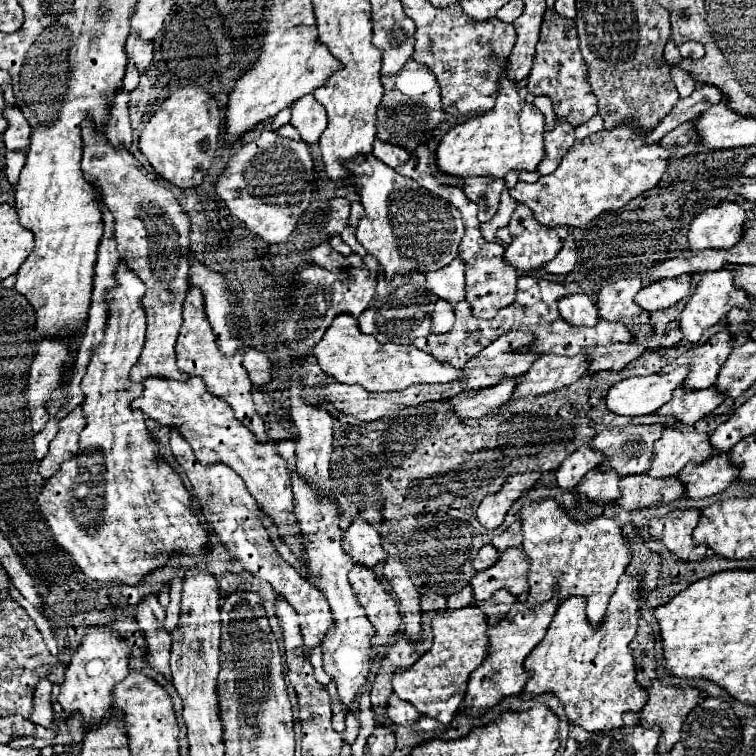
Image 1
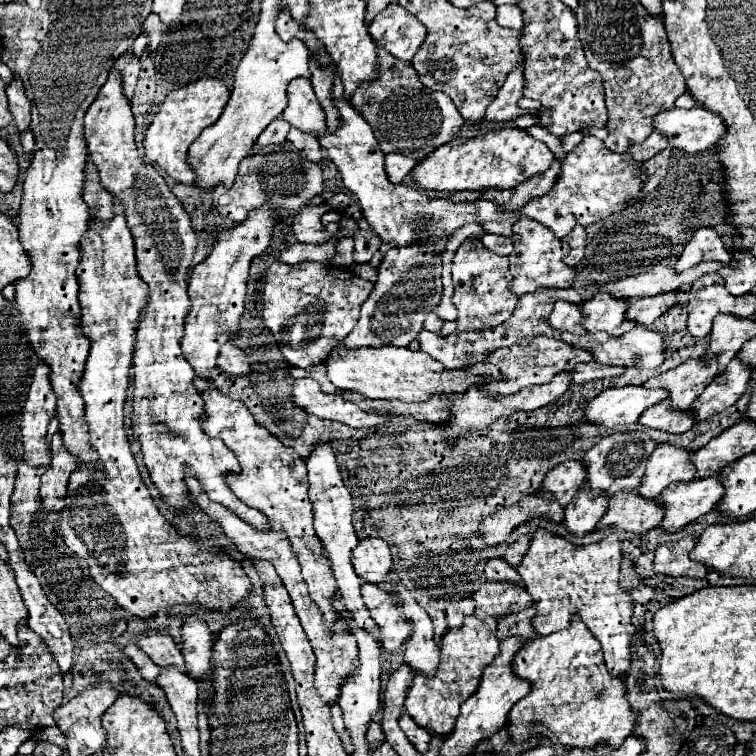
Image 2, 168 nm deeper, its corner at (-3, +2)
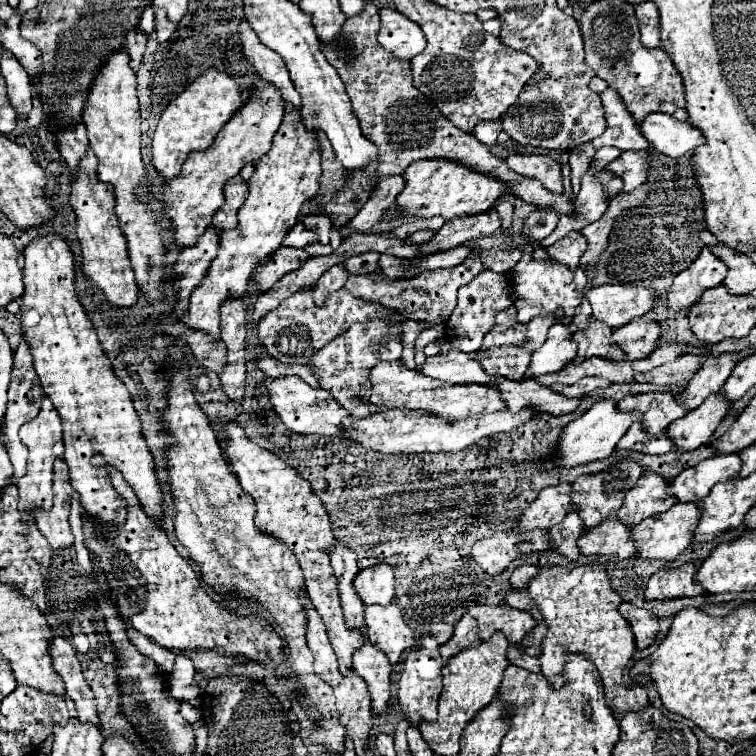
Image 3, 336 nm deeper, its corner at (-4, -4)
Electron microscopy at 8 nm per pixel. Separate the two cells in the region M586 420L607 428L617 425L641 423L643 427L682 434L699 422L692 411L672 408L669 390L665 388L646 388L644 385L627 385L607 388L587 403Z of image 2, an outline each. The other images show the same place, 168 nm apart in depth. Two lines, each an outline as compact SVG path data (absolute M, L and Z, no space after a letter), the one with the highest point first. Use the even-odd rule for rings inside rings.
M627 385L607 388L587 403L586 420L607 428L637 423L641 414L654 404L669 398L665 388Z
M670 399L663 400L645 410L638 421L650 429L682 434L699 422L692 411L672 408Z

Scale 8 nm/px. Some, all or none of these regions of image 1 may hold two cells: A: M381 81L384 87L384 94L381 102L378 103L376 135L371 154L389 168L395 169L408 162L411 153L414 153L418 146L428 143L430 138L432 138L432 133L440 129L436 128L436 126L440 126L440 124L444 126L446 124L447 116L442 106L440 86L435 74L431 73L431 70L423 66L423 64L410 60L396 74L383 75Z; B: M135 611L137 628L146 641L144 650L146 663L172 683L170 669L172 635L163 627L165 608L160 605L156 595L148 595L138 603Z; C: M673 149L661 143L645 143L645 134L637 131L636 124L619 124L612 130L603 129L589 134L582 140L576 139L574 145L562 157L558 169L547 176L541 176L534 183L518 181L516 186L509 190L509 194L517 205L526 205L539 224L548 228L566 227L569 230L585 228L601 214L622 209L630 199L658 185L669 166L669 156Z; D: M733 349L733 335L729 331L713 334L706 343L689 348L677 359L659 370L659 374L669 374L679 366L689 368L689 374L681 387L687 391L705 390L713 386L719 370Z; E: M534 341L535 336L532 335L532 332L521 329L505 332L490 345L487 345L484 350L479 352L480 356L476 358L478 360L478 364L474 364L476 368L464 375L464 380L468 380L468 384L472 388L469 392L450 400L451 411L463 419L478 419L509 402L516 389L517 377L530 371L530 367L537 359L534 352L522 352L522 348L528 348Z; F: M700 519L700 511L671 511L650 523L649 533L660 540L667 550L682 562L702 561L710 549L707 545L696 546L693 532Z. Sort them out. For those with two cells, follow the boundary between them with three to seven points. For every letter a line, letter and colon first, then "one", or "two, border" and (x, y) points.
A: two, border (375, 139), (380, 139), (393, 145), (400, 145), (410, 153)
B: one
C: one
D: one
E: two, border (516, 378), (505, 377), (494, 385), (470, 391)
F: one

